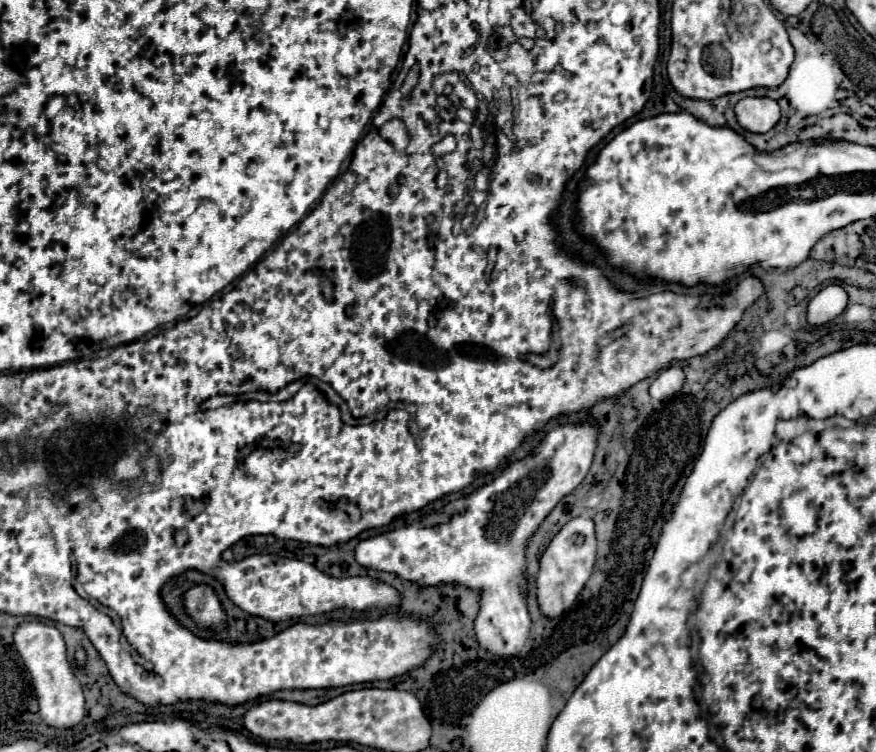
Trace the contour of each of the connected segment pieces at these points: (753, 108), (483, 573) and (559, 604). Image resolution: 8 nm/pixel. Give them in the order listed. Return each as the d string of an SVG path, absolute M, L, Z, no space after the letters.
M742 98L734 108L740 128L762 134L780 120L780 106L770 98Z
M564 424L546 434L546 438L536 446L534 454L528 458L510 464L498 478L482 486L474 494L448 504L444 510L464 510L456 514L450 522L424 528L414 522L410 526L380 534L368 540L362 540L356 548L356 560L366 568L376 568L384 572L394 572L404 580L410 580L418 586L440 586L440 584L458 584L480 594L480 612L474 622L476 640L480 646L498 656L516 656L526 644L530 632L530 614L528 614L528 582L526 582L526 550L530 538L536 534L544 518L554 510L554 506L568 496L586 476L594 446L596 446L598 428L590 424Z
M576 516L562 526L562 530L552 538L546 552L540 558L540 572L536 576L536 594L540 612L548 618L560 616L568 610L580 590L584 588L586 580L590 578L596 561L597 538L594 530L594 520L590 516Z

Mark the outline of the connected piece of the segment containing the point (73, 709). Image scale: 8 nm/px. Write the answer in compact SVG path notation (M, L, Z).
M28 622L16 628L14 644L24 660L26 670L32 676L32 686L36 690L42 720L54 728L76 726L84 716L84 696L82 696L80 682L76 680L70 668L62 634L54 626L42 622Z

